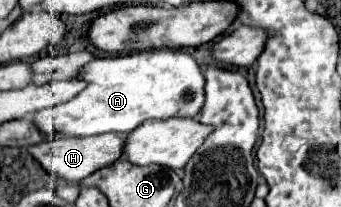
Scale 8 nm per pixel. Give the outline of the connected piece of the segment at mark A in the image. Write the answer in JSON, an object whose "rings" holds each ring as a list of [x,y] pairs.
{"rings":[[[146,50],[146,52],[132,52],[124,56],[108,56],[96,58],[88,62],[74,80],[84,80],[86,86],[80,90],[72,100],[64,104],[56,104],[52,108],[40,110],[32,122],[40,132],[50,138],[74,138],[74,136],[94,136],[94,134],[130,134],[138,128],[144,120],[150,118],[172,118],[172,116],[190,116],[196,118],[204,104],[204,76],[196,60],[178,50]]]}

